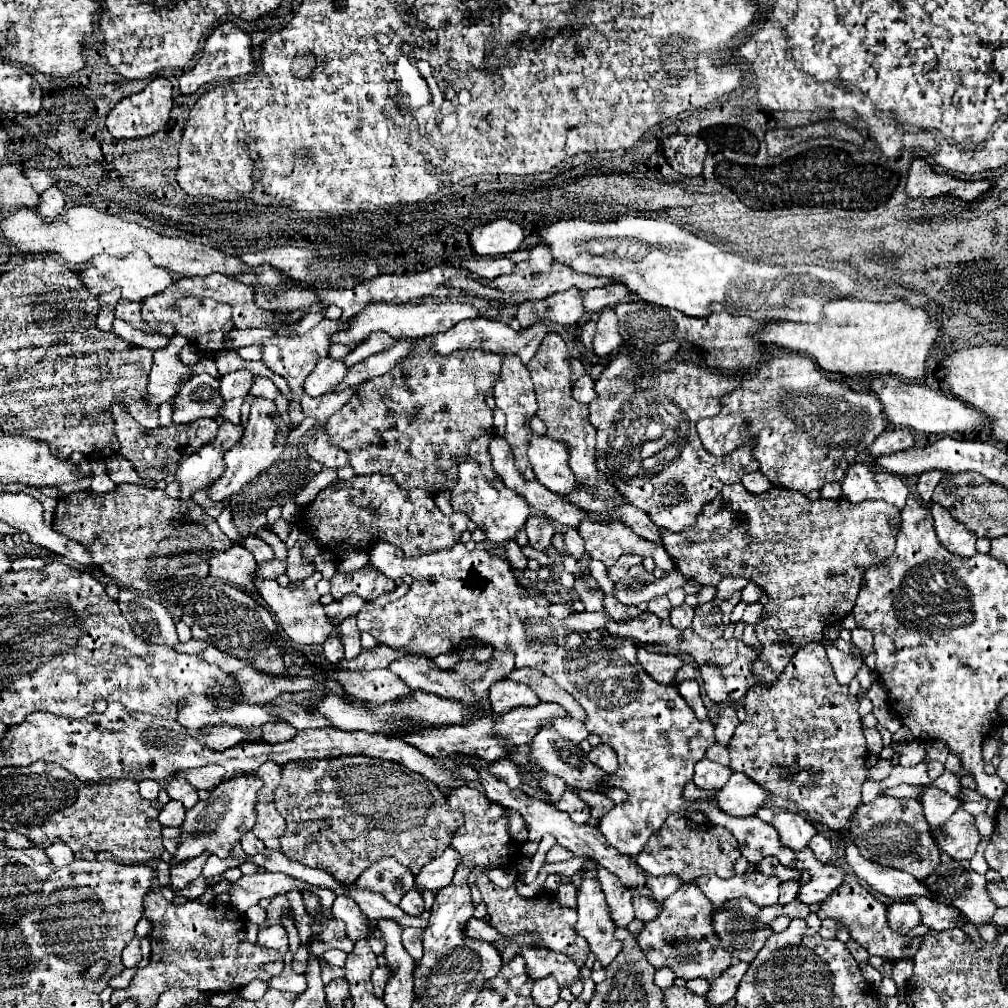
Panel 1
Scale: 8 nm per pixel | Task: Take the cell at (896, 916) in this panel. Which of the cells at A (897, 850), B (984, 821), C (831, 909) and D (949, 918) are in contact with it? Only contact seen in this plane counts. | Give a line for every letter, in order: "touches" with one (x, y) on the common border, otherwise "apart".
A: apart
B: apart
C: touches (890, 926)
D: touches (917, 908)

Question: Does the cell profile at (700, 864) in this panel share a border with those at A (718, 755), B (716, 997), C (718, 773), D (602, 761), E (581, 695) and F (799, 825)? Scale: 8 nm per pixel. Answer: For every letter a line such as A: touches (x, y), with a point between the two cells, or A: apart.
A: apart
B: apart
C: apart
D: apart
E: touches (658, 830)
F: apart

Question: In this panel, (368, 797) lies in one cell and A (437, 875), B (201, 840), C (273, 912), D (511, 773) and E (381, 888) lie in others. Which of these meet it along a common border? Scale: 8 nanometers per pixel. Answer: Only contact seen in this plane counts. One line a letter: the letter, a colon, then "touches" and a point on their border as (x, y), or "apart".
A: touches (430, 860)
B: touches (255, 815)
C: apart
D: apart
E: touches (382, 858)

